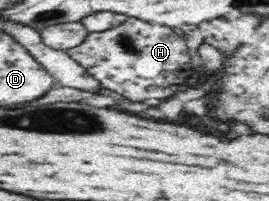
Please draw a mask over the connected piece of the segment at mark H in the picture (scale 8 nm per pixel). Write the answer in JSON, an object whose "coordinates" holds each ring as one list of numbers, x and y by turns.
{"coordinates":[[134,17,108,30,91,32,85,41,67,50,80,66,84,67,102,88,113,90,128,100,140,104,160,102,176,92,188,88,188,79,194,73,186,40,173,28]]}

